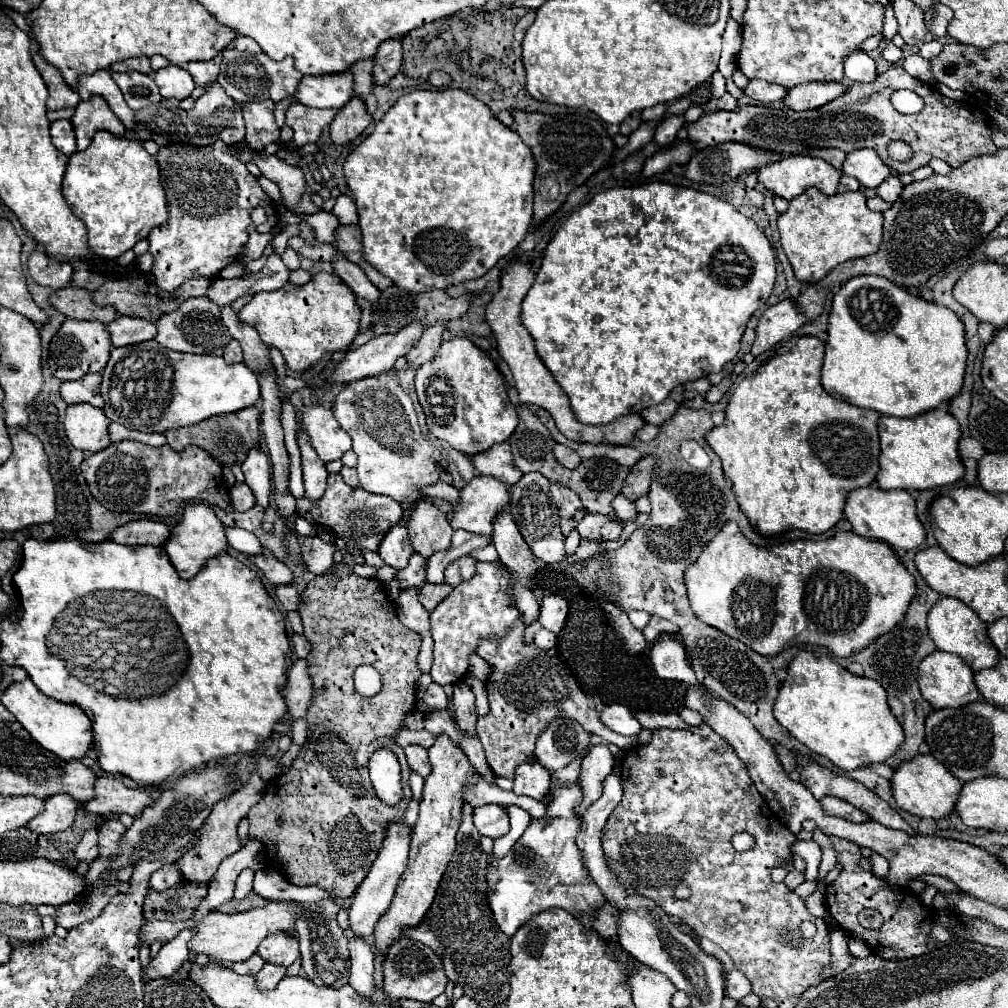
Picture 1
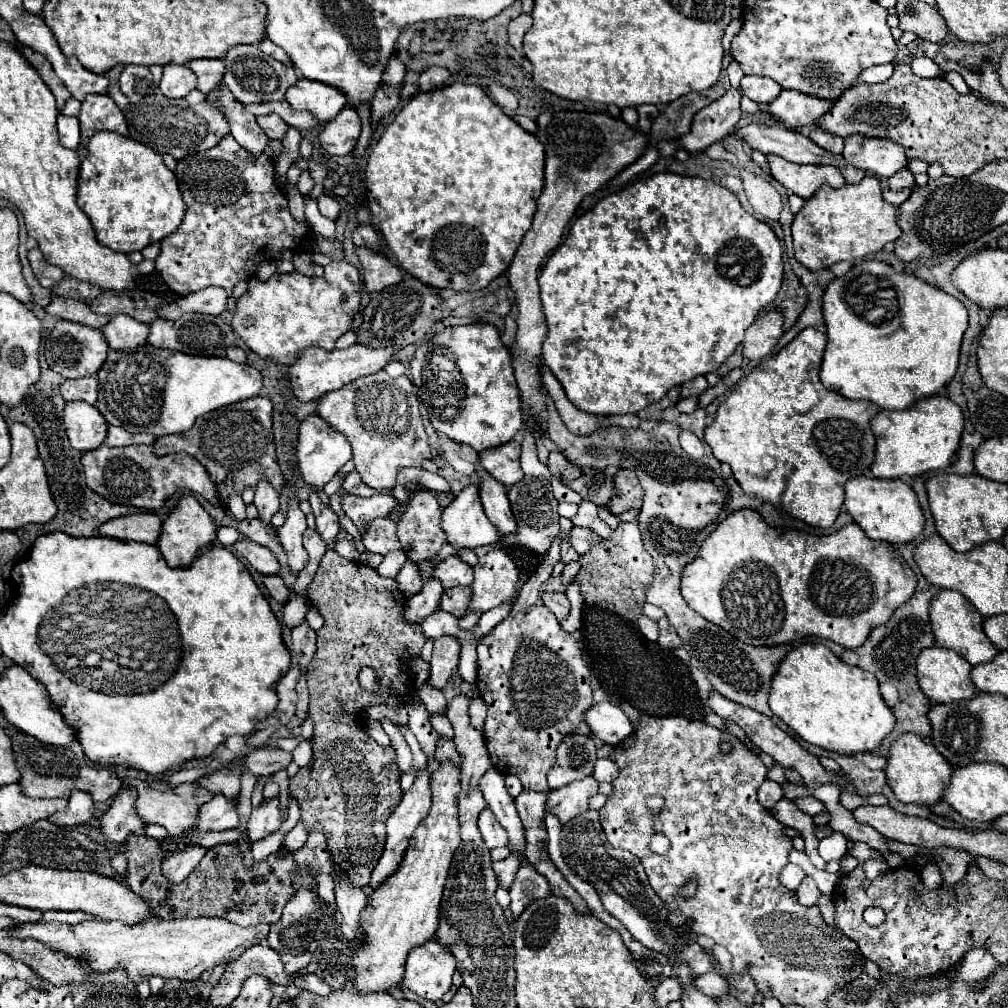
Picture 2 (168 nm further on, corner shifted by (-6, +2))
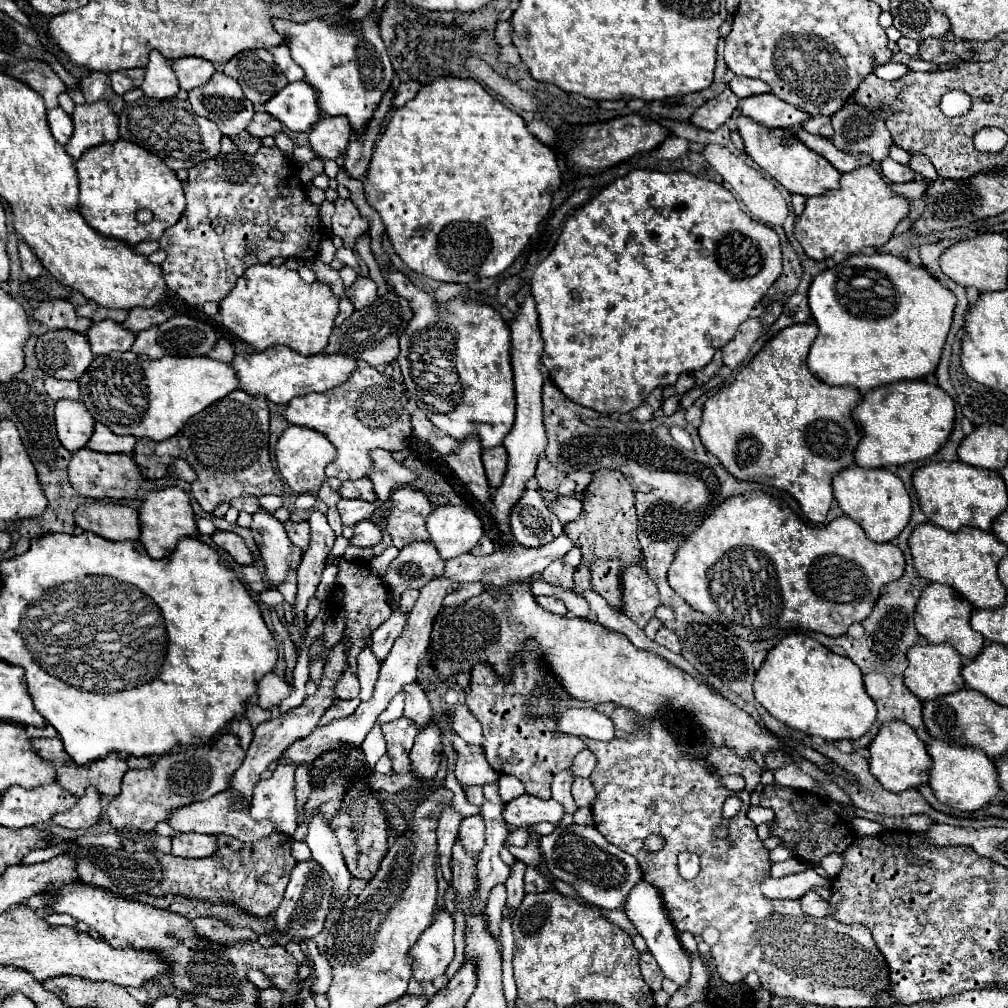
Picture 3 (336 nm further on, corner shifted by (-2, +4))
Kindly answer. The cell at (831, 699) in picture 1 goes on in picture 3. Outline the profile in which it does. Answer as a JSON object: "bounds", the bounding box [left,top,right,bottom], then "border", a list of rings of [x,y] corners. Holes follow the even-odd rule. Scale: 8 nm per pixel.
{"bounds":[754,634,876,742],"border":[[[788,634],[766,656],[754,680],[756,700],[792,730],[818,736],[828,742],[858,740],[876,722],[876,704],[864,688],[860,668],[846,656],[838,656],[806,634]]]}

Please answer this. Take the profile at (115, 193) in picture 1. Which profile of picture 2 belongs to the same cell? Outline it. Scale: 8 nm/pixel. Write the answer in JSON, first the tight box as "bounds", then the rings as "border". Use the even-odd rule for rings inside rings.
{"bounds":[78,132,184,252],"border":[[[110,132],[94,134],[78,178],[78,206],[90,218],[100,244],[114,252],[136,252],[172,234],[184,218],[178,180],[152,148]]]}

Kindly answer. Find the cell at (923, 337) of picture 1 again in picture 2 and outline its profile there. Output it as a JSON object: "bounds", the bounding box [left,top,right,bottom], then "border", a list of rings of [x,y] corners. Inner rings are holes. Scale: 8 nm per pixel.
{"bounds":[820,260,968,410],"border":[[[866,260],[854,264],[848,274],[834,278],[822,296],[822,312],[828,342],[820,366],[820,382],[844,398],[870,400],[886,410],[904,410],[920,398],[938,394],[956,374],[968,310],[944,290],[916,276],[898,274],[886,262]]]}

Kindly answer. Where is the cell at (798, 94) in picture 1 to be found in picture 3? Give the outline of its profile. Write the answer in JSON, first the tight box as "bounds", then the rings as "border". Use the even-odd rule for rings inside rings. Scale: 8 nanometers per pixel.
{"bounds":[738,94,810,128],"border":[[[760,94],[760,96],[750,96],[740,100],[738,112],[772,128],[792,128],[792,126],[802,126],[810,114],[794,108],[792,104],[780,100],[776,94]]]}

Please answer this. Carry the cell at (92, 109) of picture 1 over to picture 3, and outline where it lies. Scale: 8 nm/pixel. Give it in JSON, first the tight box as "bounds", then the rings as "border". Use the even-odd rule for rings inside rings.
{"bounds":[66,100,120,160],"border":[[[106,100],[80,104],[74,114],[74,134],[66,144],[66,152],[78,160],[86,148],[98,146],[102,142],[114,142],[120,138],[118,134],[118,116],[110,110]]]}

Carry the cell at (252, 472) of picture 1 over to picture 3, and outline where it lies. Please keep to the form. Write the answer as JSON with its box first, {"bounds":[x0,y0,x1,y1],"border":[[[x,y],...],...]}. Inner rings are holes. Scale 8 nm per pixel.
{"bounds":[250,508,302,586],"border":[[[262,508],[252,516],[250,530],[266,564],[264,578],[266,582],[278,586],[286,578],[286,570],[300,564],[302,552],[288,540],[284,524]]]}

